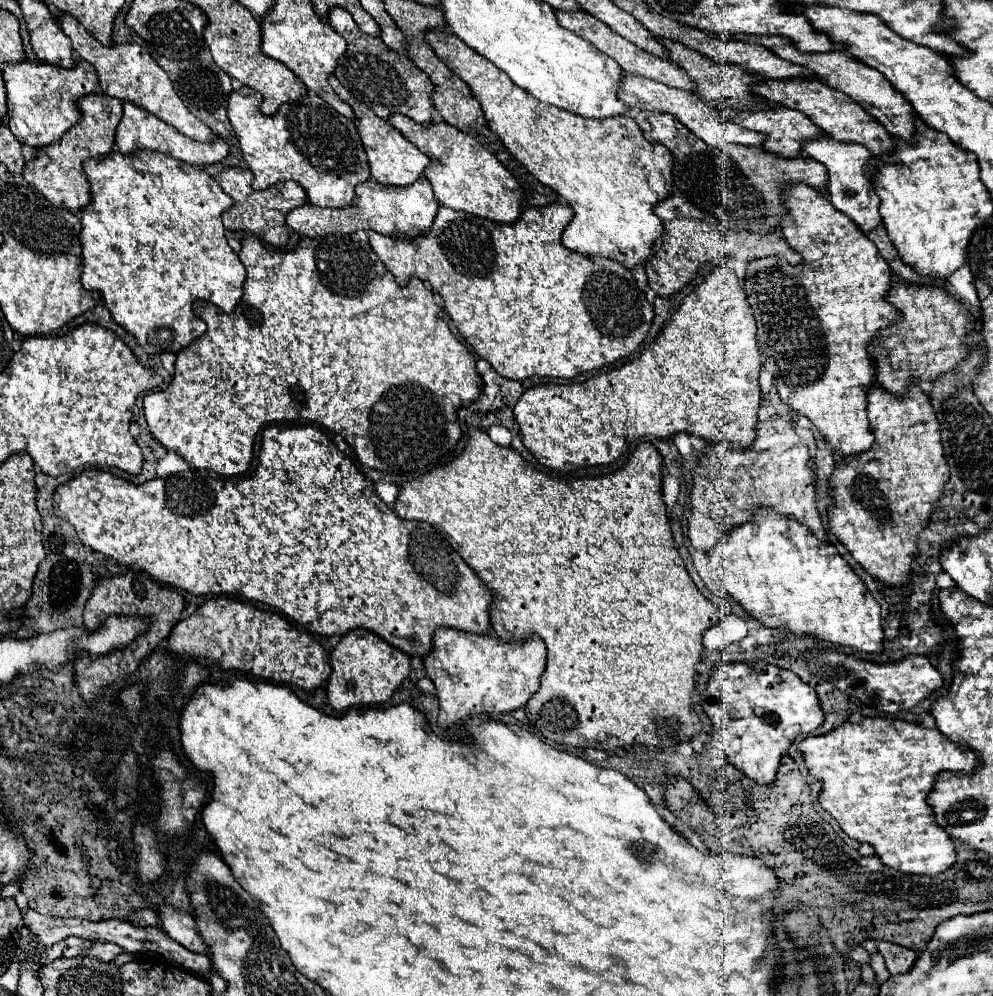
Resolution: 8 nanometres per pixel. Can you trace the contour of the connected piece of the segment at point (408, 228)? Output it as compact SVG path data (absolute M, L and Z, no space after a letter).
M426 178L416 180L406 186L382 186L376 180L366 180L354 190L354 202L346 208L318 208L312 204L302 204L286 216L286 224L302 236L322 238L328 234L352 234L356 230L376 230L388 236L408 236L416 238L430 230L434 216L438 212L438 200Z

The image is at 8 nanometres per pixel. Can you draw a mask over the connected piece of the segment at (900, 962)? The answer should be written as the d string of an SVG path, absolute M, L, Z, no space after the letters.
M878 942L878 952L884 956L886 968L890 974L900 974L900 972L910 970L914 960L918 958L916 952L902 948L898 944L892 944L892 942Z

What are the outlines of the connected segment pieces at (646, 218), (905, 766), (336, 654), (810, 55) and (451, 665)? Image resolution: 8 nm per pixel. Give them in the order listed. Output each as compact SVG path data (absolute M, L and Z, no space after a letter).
M430 30L424 34L434 54L472 90L480 102L486 126L502 140L506 150L524 164L532 176L542 184L556 190L574 210L574 218L562 232L562 244L568 250L582 252L584 256L604 256L618 260L626 268L644 264L652 252L656 236L662 236L662 222L654 216L654 204L664 200L672 188L672 156L662 144L650 144L638 124L630 116L614 118L584 118L552 104L540 102L526 90L512 84L512 80L498 68L494 68L484 56L462 44L448 30Z
M864 718L858 724L844 722L828 734L802 740L798 748L804 754L804 762L810 774L822 782L818 796L820 806L840 824L840 828L850 838L872 844L876 856L886 866L908 874L936 876L954 864L956 846L944 828L936 824L926 798L940 772L972 772L976 768L976 754L970 748L962 748L952 740L946 740L946 736L936 728L932 730L898 718Z
M364 628L350 630L346 636L342 636L338 646L330 654L330 664L332 664L332 674L328 678L326 694L330 704L338 712L344 712L360 704L370 706L388 702L394 690L410 674L410 658L402 650L394 648L386 640Z
M740 36L740 40L762 44L764 48L774 52L782 60L788 60L790 64L798 64L798 66L808 68L818 80L826 82L834 90L844 92L856 104L860 104L870 116L874 116L874 120L878 120L890 132L890 136L900 138L900 140L910 140L914 136L916 114L914 114L914 108L906 102L906 98L900 96L900 92L896 92L892 88L892 84L878 70L866 68L866 64L854 60L846 52L822 52L822 54L818 54L818 52L800 52L794 46L792 40L782 38L782 36Z
M438 628L432 638L432 652L424 658L424 670L428 678L436 686L436 694L440 700L440 714L438 726L450 728L454 722L462 720L464 716L480 714L480 712L512 712L524 706L530 696L538 690L538 680L546 666L546 648L544 642L534 634L530 640L524 642L506 642L502 638L494 638L488 634L472 634L454 628Z

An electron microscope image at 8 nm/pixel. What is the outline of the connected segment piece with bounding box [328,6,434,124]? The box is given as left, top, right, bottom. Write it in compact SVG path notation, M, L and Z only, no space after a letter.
M332 8L328 14L328 24L336 32L340 32L348 44L346 54L338 60L334 76L352 92L354 98L364 102L380 118L388 118L390 114L404 114L418 124L432 122L430 110L434 108L434 104L430 104L430 82L406 54L398 54L386 48L386 44L382 44L378 36L362 32L354 24L350 12L346 12L344 8Z

